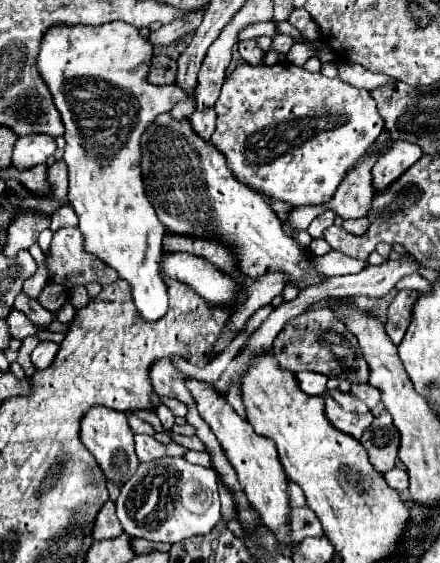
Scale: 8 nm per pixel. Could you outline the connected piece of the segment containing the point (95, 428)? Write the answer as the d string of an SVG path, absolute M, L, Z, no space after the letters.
M92 407L82 419L80 439L90 449L90 453L96 457L96 461L100 463L108 481L124 485L136 473L140 461L134 453L134 433L132 433L124 413L118 413L118 411L106 409L106 407Z

